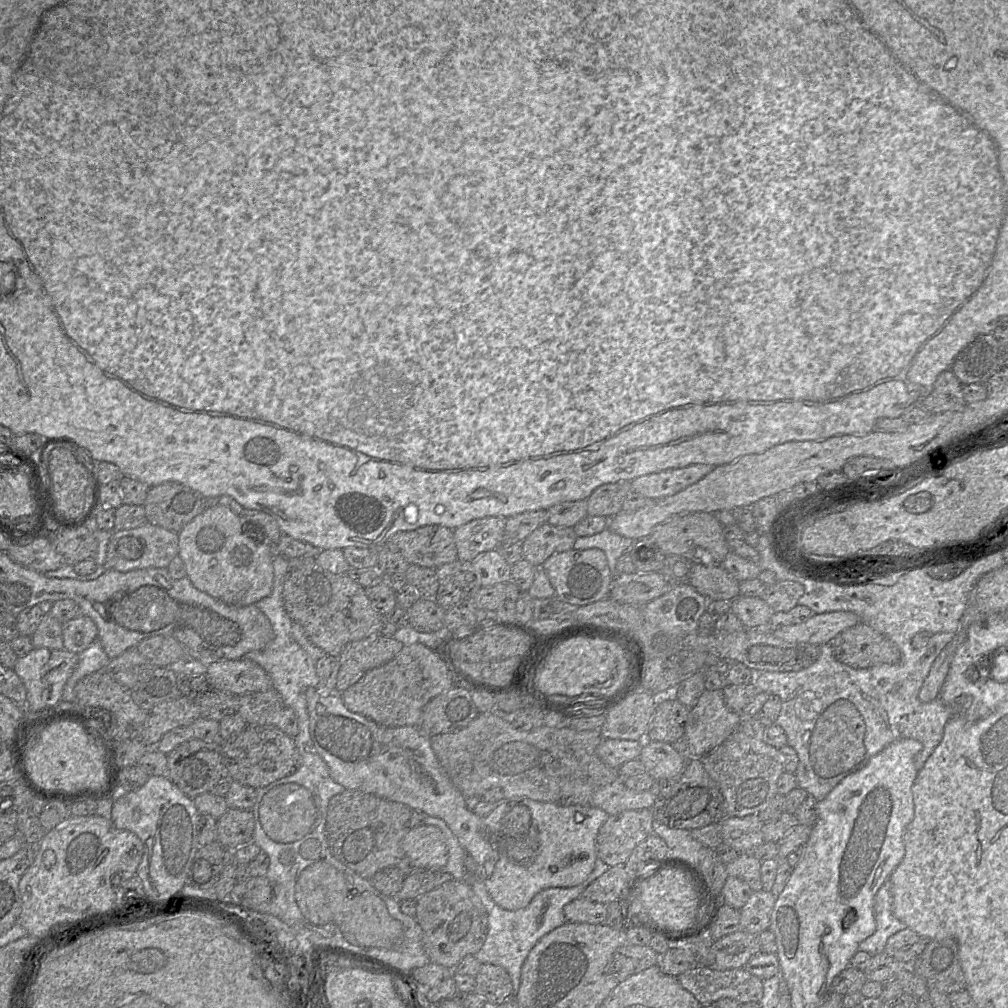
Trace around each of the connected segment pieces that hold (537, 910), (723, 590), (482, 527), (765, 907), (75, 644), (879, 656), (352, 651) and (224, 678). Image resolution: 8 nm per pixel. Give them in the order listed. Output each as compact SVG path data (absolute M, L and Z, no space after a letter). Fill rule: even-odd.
M597 859L594 870L580 885L544 889L532 899L527 907L516 911L508 911L499 907L492 900L483 881L469 883L488 913L487 937L474 957L482 964L490 963L504 968L511 977L513 997L515 997L520 987L522 966L531 949L544 935L566 923L564 907L581 897L583 891L609 868L602 860Z
M693 563L688 583L709 601L732 601L740 595L740 582L722 565L708 566Z
M484 517L454 529L457 560L463 564L469 564L478 554L501 546L505 519L502 517Z
M771 891L753 892L740 912L740 929L759 935L769 929L776 897Z
M87 616L78 617L62 624L63 648L80 654L97 640L97 627Z
M861 622L839 633L829 644L834 657L852 668L902 663L902 653L898 646Z
M381 634L348 643L339 656L335 693L341 694L368 671L382 666L399 654L404 645Z
M240 658L205 664L205 675L213 690L241 696L272 689L270 676L254 661Z

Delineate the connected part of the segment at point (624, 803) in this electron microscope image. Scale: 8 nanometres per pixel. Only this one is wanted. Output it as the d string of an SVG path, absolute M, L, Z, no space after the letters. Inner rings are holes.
M620 779L599 788L592 795L591 806L605 811L608 815L619 814L627 810L651 809L660 792L660 782L647 791L630 790Z

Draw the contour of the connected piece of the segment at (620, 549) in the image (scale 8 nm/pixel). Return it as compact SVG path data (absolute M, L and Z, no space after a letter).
M605 529L591 536L577 537L573 549L584 550L596 548L601 550L606 557L607 565L612 573L612 579L616 573L616 562L633 545L634 540L622 537Z

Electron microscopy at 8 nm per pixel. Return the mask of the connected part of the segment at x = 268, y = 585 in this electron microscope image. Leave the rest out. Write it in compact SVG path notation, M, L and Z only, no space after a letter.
M215 506L205 509L202 513L198 514L192 521L186 524L178 533L178 556L181 558L185 565L186 577L192 582L194 587L198 590L207 593L211 597L222 601L228 605L233 606L248 606L256 604L261 599L269 596L273 589L273 565L272 554L270 551L270 545L265 542L265 535L262 532L262 541L257 541L245 534L246 522L244 519L233 512L231 509L225 506Z

